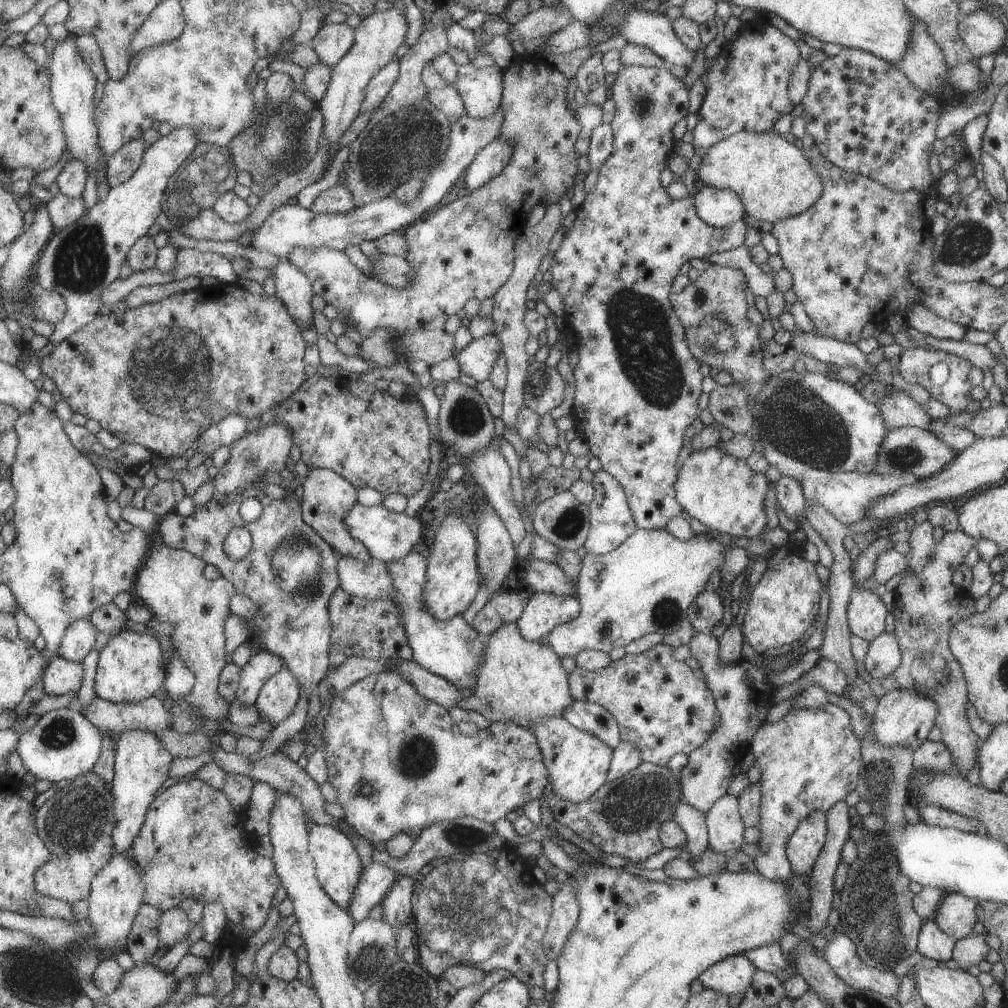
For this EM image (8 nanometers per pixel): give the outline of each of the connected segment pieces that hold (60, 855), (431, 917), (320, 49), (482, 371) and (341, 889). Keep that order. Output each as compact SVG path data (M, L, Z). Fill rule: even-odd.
M91 771L74 781L63 782L36 812L38 833L53 853L36 872L36 889L51 899L73 903L84 901L92 891L97 873L114 857L116 846L115 797L112 786Z
M507 844L486 854L442 856L424 864L413 878L416 883L409 900L417 962L438 979L447 967L467 965L476 966L484 973L506 970L527 987L542 987L547 958L541 940L546 934L550 914L554 913L554 898L543 888L544 882L535 880L532 867L519 856L519 850Z
M345 23L321 25L312 38L312 50L318 60L330 68L349 52L354 44L354 29Z
M485 335L470 341L454 356L461 374L481 382L490 376L495 359L501 353L502 344L497 335Z
M313 825L308 832L308 846L316 864L316 877L323 887L323 890L340 907L347 910L350 906L352 893L358 884L361 874L358 854L353 850L351 842L345 834L327 825Z

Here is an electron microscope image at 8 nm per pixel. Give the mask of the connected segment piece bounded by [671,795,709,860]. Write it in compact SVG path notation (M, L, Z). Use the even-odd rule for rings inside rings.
M682 795L678 798L678 805L674 806L671 820L675 821L686 834L687 847L690 859L698 857L708 846L706 831L706 815L699 812L695 807L689 806L683 800Z

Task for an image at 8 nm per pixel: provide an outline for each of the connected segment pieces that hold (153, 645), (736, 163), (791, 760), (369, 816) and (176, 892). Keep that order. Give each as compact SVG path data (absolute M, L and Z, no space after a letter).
M121 631L111 636L100 652L93 688L97 696L114 703L138 703L163 688L168 663L155 636Z
M739 131L725 137L706 151L696 175L704 185L735 191L742 199L747 216L771 224L809 209L824 188L819 174L803 158L801 149L797 150L773 131Z
M827 701L821 709L796 709L793 707L787 714L772 723L761 723L751 737L749 751L753 754L760 770L760 801L758 806L759 822L756 828L759 831L759 840L754 844L757 855L752 858L754 868L765 878L786 879L792 872L793 866L786 854L787 842L790 834L797 825L813 809L823 812L831 805L843 801L846 794L854 790L859 774L863 769L861 746L851 728L851 718L847 711Z
M381 671L360 678L357 682L351 684L351 686L345 688L345 690L342 690L340 693L334 694L329 706L330 709L327 715L324 716L323 720L320 720L320 726L322 730L322 740L324 741L326 782L329 782L329 784L331 784L331 786L334 788L335 798L336 798L335 802L339 804L339 806L343 809L344 822L349 827L351 827L359 837L364 836L365 840L367 840L367 842L373 845L375 843L378 843L380 840L389 841L390 838L394 837L395 834L397 834L398 832L406 832L413 840L415 840L418 834L423 832L423 830L425 830L426 826L432 825L434 822L437 821L444 821L445 819L451 820L459 817L473 817L482 820L483 822L486 823L494 823L496 820L499 820L499 818L504 817L510 810L522 807L523 804L525 804L525 802L529 802L529 800L533 800L534 798L537 798L539 800L542 790L543 788L545 788L545 784L547 784L548 770L546 769L545 762L543 762L542 751L539 750L538 741L534 737L534 734L531 732L531 730L527 730L527 728L520 727L519 725L513 724L511 722L495 721L495 722L489 722L487 728L483 730L479 729L477 732L475 732L475 734L473 734L473 736L459 734L459 730L457 730L455 722L451 720L447 708L442 707L437 703L431 702L430 699L423 698L423 695L420 695L418 691L416 691L415 688L413 688L413 685L410 682L407 682L404 678L399 677L398 674L394 673L393 671Z
M201 779L179 782L162 792L150 806L145 824L127 853L146 884L144 902L164 912L179 906L182 898L193 898L203 905L218 900L224 908L226 921L241 924L249 936L259 930L267 918L271 898L279 886L280 878L273 870L272 860L259 856L251 848L245 848L245 830L237 816L226 794Z

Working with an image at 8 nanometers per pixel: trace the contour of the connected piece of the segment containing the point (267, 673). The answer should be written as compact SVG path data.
M261 650L258 653L253 653L249 657L248 663L239 669L239 681L238 688L235 692L235 698L229 698L231 700L237 699L243 702L243 704L253 704L255 697L258 696L263 685L266 684L267 680L274 676L279 669L285 667L283 659L276 654L269 651Z

